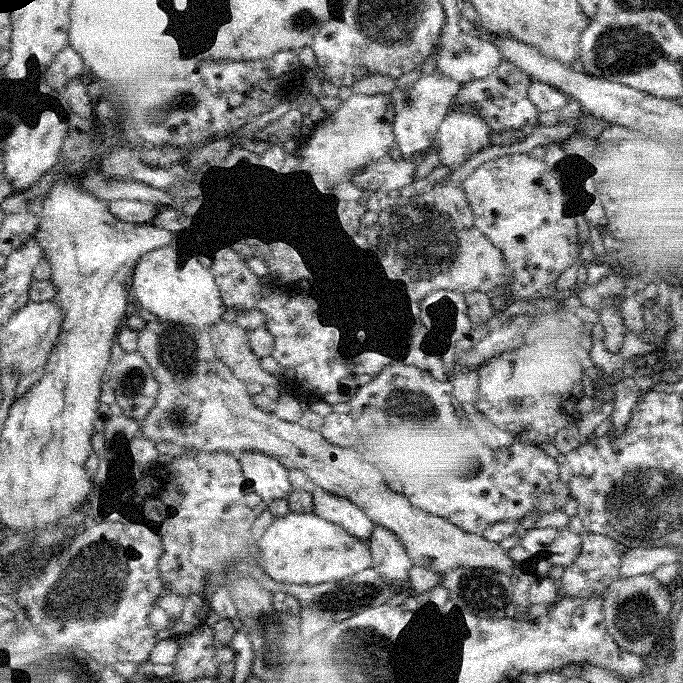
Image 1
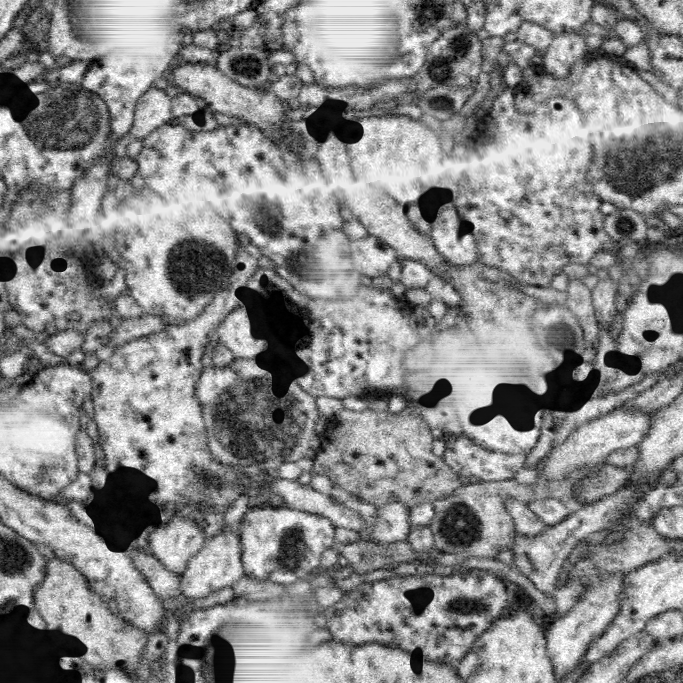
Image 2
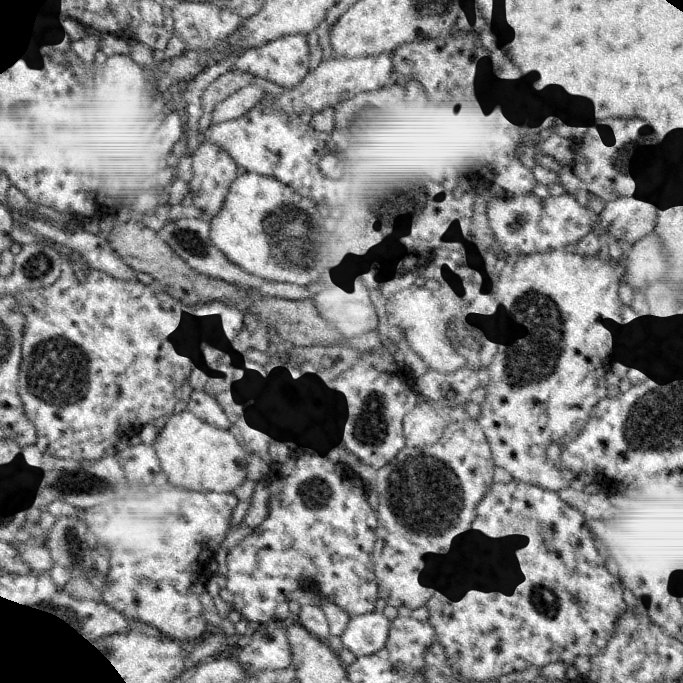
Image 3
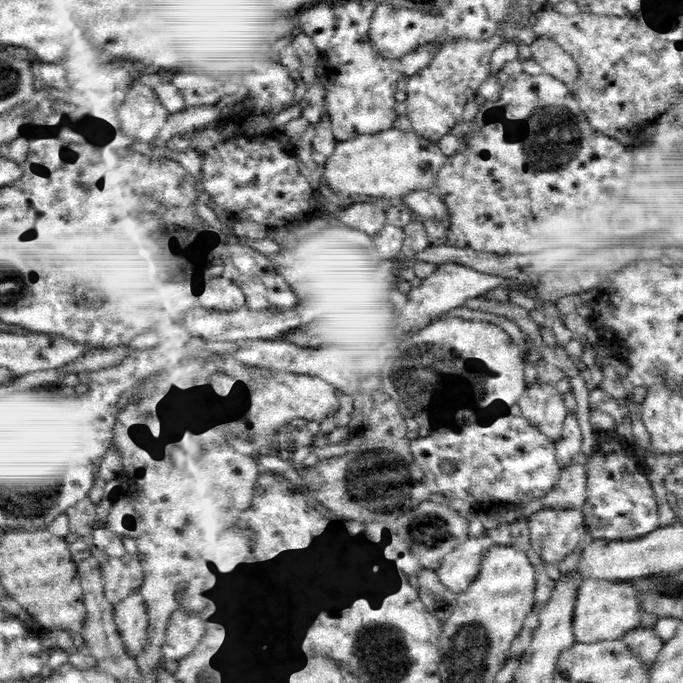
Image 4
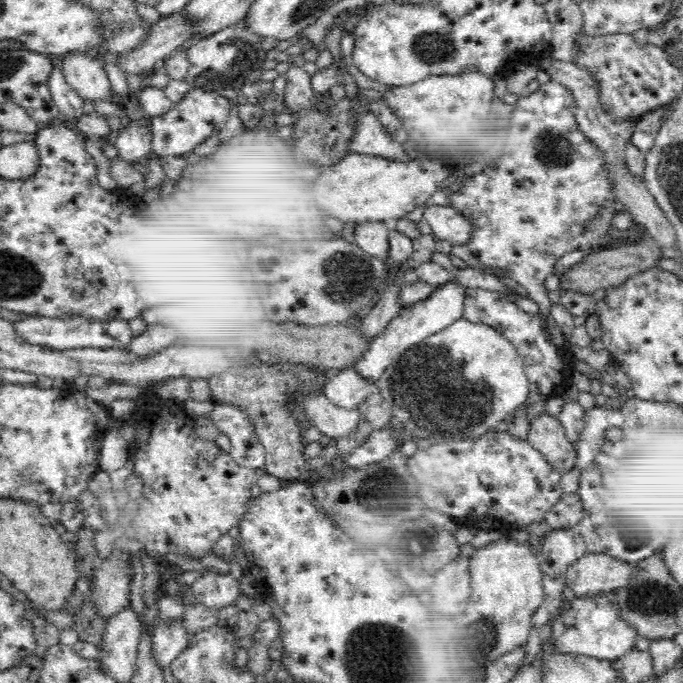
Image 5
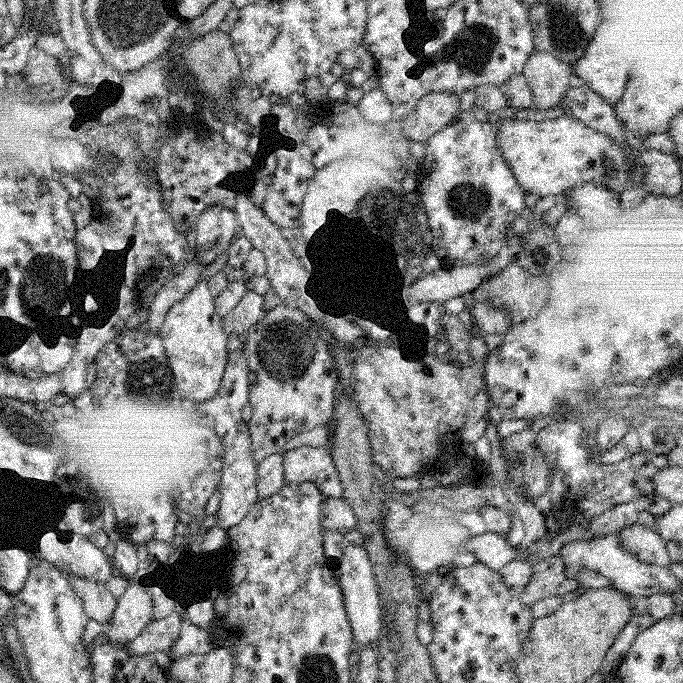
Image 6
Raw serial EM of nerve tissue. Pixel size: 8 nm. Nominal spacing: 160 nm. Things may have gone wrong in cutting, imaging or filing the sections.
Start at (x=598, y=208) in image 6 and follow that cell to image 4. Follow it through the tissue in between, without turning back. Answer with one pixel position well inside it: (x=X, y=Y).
(x=458, y=570)

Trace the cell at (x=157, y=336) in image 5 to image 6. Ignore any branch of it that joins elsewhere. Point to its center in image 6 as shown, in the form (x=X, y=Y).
(x=336, y=514)

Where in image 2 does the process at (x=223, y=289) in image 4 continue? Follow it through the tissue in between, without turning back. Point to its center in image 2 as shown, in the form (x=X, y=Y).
(x=241, y=332)

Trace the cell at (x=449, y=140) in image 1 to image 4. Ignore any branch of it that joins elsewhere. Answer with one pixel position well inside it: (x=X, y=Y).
(x=130, y=615)

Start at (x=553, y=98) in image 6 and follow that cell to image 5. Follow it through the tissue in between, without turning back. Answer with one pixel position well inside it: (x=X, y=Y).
(x=596, y=573)

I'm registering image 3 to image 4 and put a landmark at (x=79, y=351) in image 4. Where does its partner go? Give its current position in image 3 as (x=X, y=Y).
(x=556, y=498)

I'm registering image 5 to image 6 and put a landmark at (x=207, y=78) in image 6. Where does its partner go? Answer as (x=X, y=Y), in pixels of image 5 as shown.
(x=620, y=241)

